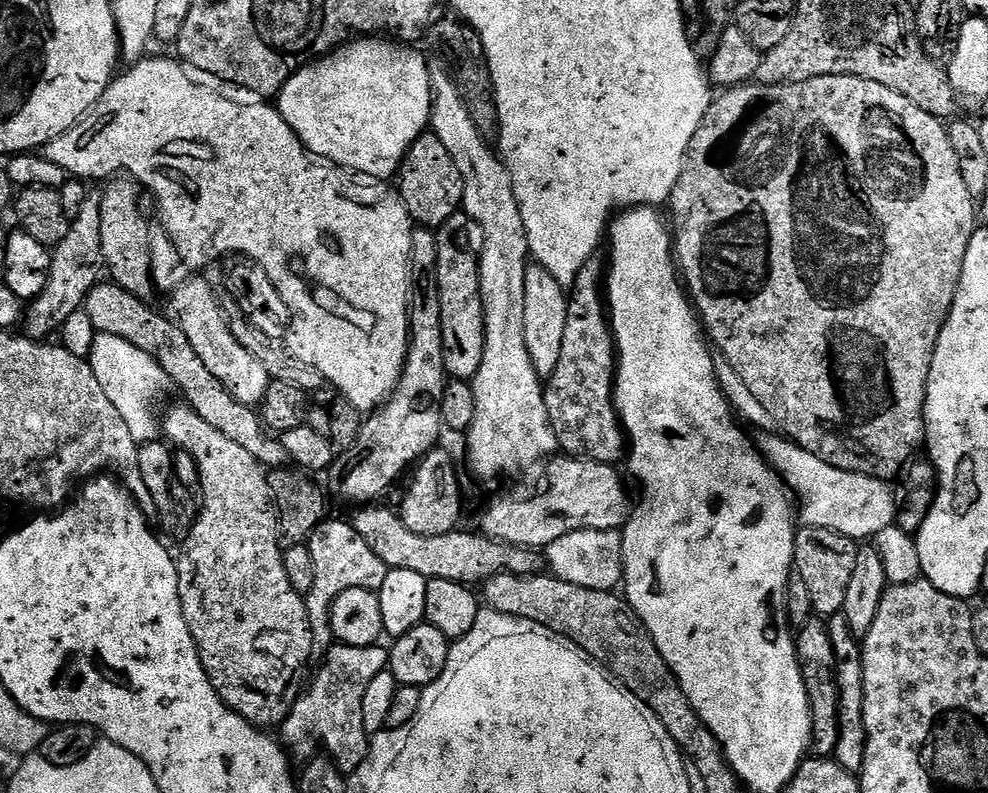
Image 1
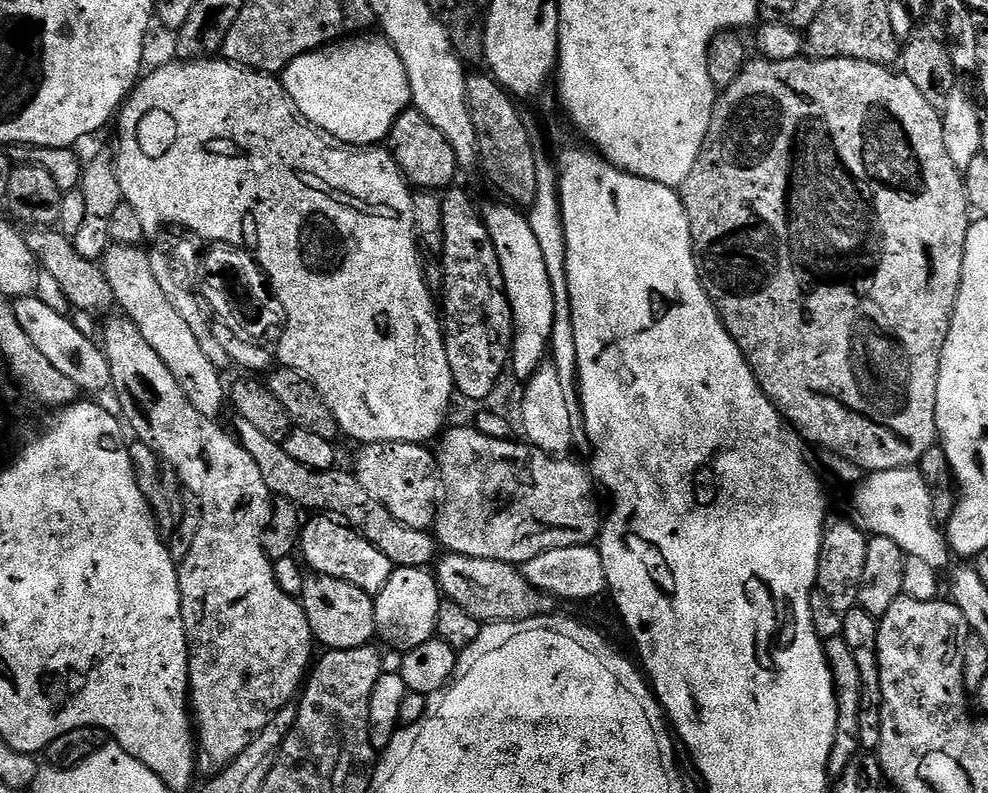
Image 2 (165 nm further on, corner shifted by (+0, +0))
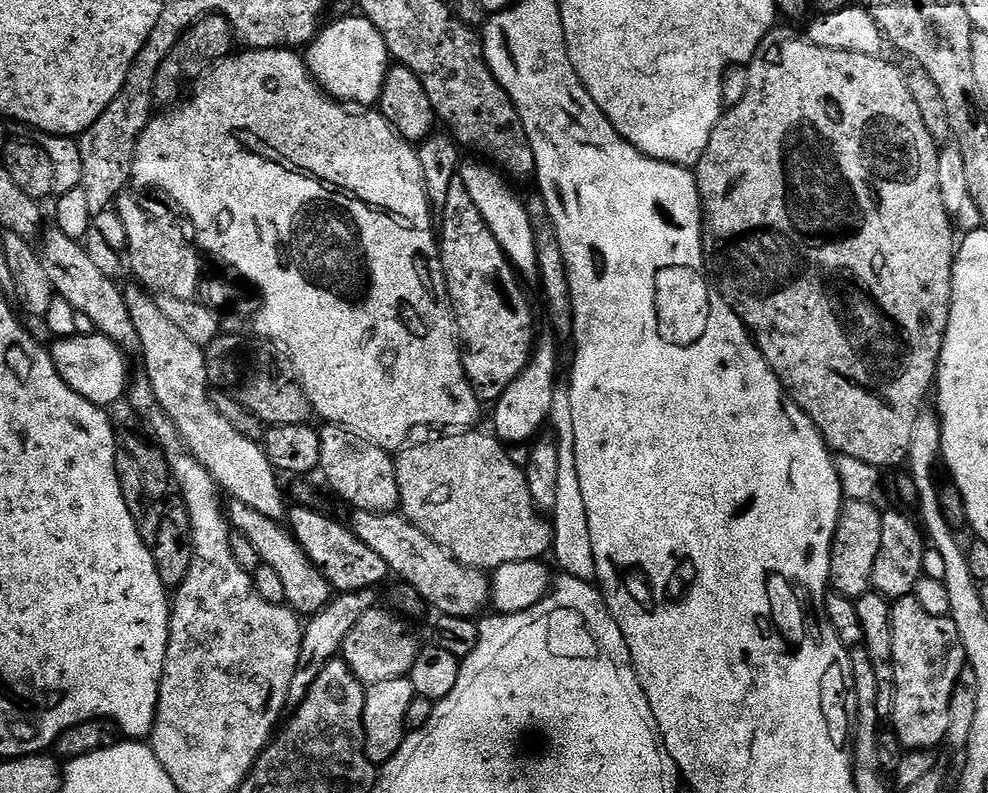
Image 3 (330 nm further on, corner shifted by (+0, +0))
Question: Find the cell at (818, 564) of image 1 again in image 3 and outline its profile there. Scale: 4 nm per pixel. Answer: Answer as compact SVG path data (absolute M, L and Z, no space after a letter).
M845 499L844 505L840 508L838 526L832 539L828 583L831 591L854 601L859 596L865 596L867 592L873 591L874 561L878 558L878 549L882 543L882 512L874 505L872 500Z

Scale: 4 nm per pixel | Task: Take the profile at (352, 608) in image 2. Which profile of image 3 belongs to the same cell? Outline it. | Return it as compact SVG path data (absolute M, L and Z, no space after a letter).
M232 500L226 508L226 519L243 539L254 546L260 555L260 563L270 566L280 575L286 589L287 607L304 618L311 618L331 603L334 589L332 583L312 564L312 559L304 553L296 537L281 521L266 518L266 514L258 514L258 510L250 510L242 502Z

